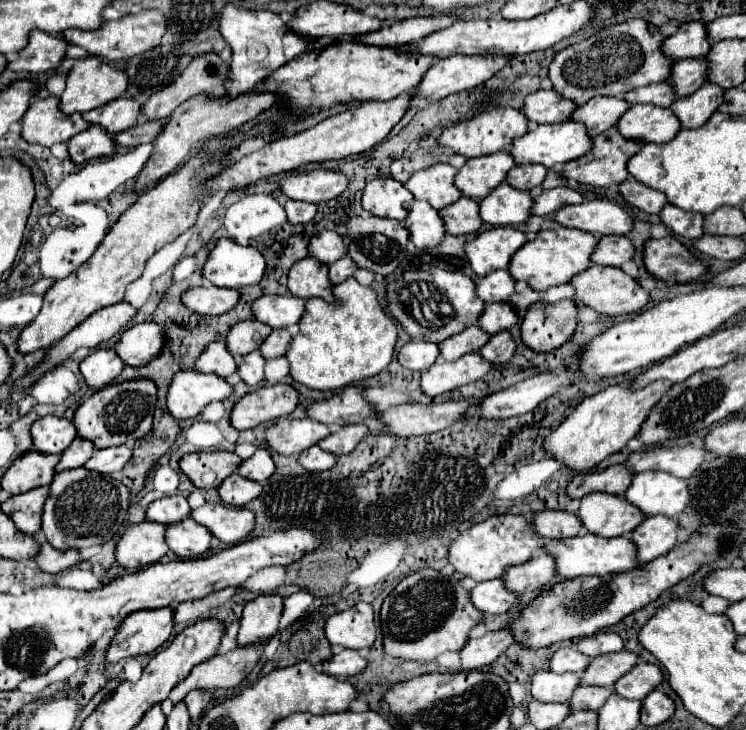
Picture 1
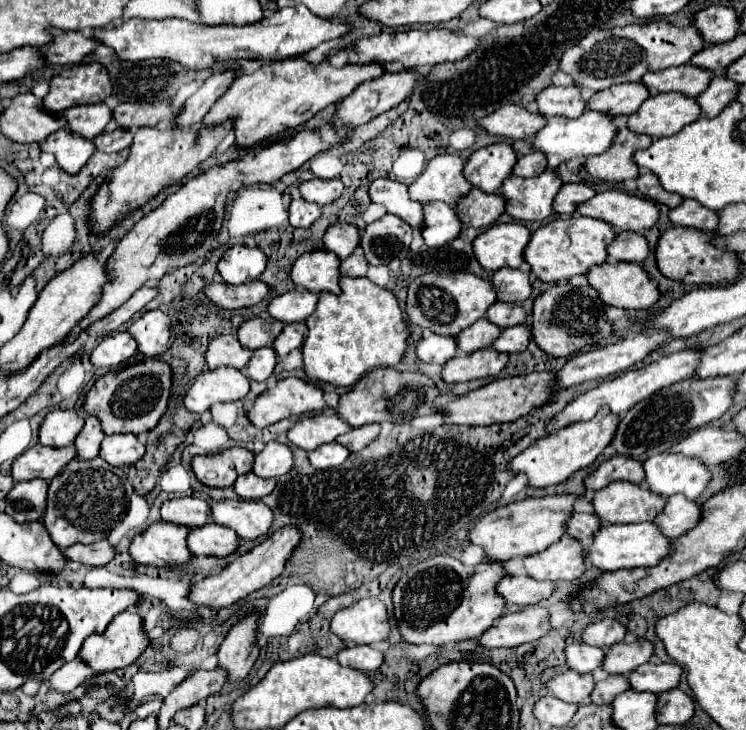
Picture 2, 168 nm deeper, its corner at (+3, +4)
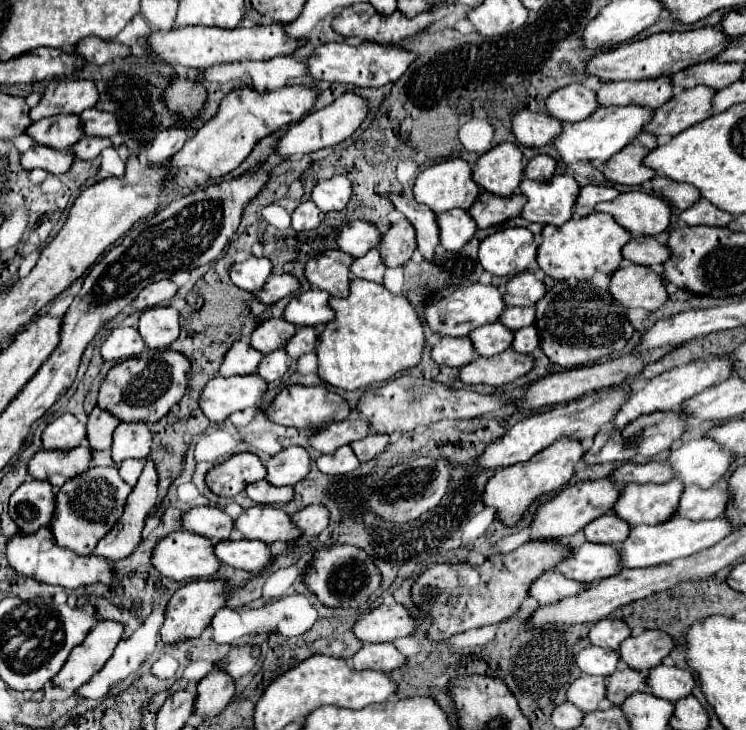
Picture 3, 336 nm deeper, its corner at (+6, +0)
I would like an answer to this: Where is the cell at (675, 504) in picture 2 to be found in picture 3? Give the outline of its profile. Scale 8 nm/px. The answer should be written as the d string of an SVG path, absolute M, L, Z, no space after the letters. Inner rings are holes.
M712 486L708 490L704 488L686 488L680 498L680 508L676 510L676 516L690 518L690 520L712 520L718 518L728 506L728 488Z

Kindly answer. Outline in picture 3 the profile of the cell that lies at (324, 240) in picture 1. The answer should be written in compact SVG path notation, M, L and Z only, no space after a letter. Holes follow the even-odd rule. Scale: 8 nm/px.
M356 220L356 222L346 224L344 230L340 232L338 248L354 258L360 258L368 250L372 250L380 244L380 236L382 236L382 232L378 230L376 224L366 222L366 220Z

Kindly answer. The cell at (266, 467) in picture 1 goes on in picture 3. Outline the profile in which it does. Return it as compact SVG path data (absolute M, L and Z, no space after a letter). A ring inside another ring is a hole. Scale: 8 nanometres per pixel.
M300 446L284 448L266 464L268 482L274 486L294 486L310 472L310 454Z

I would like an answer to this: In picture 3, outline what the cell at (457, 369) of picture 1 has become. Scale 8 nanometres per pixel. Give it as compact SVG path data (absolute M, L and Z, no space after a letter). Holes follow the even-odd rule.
M504 350L498 356L482 358L478 356L468 366L460 370L462 382L466 384L490 384L490 386L504 386L514 382L516 378L528 374L534 368L534 358L528 354L518 354L514 350ZM476 380L476 382L474 382ZM498 380L498 382L486 382Z

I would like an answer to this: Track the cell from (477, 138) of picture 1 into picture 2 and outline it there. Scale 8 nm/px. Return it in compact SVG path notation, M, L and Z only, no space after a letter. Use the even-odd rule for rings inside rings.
M507 104L493 114L479 120L479 126L491 136L503 136L511 140L531 140L547 120L539 114L531 114L517 104Z

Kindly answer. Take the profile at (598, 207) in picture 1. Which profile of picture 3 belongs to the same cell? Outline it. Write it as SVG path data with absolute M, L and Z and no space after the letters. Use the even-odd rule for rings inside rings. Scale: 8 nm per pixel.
M644 192L620 194L610 202L600 202L596 210L612 214L620 226L632 232L632 236L658 236L668 230L672 218L672 208L668 200Z

